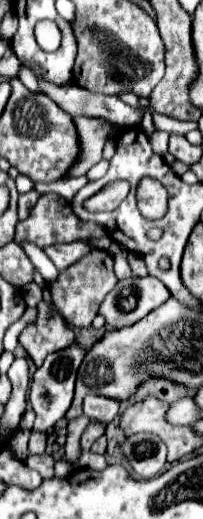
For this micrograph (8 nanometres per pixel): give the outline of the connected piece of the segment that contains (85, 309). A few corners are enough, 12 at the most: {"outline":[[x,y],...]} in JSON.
{"outline":[[98,249],[50,287],[68,325],[92,325],[116,285],[110,253]]}

